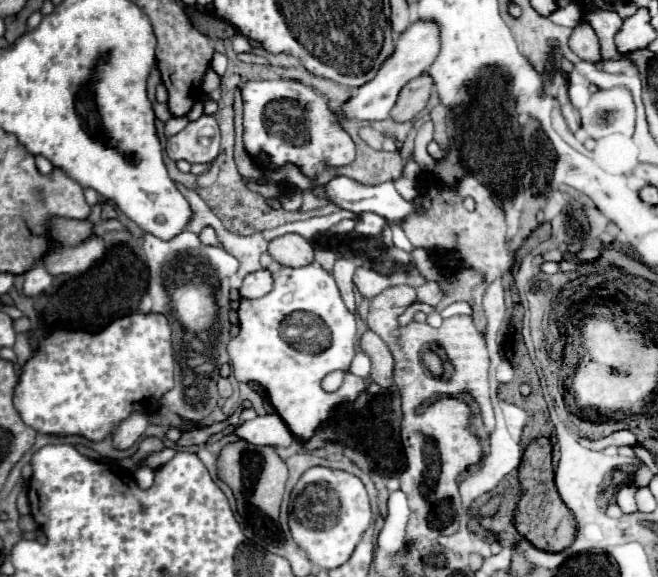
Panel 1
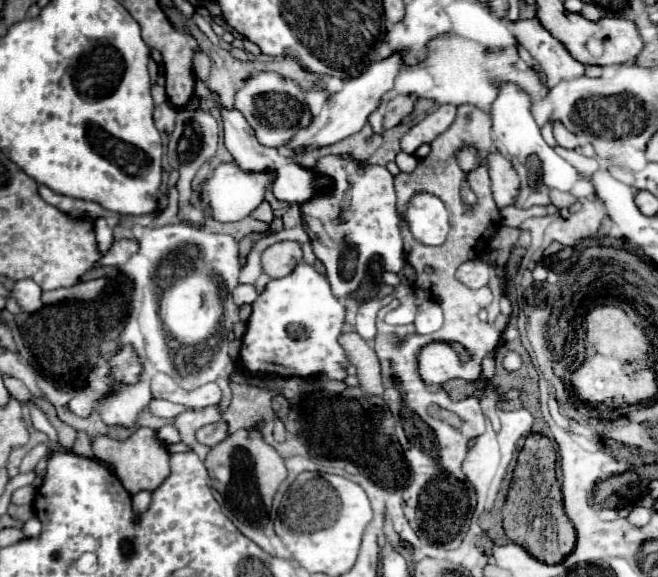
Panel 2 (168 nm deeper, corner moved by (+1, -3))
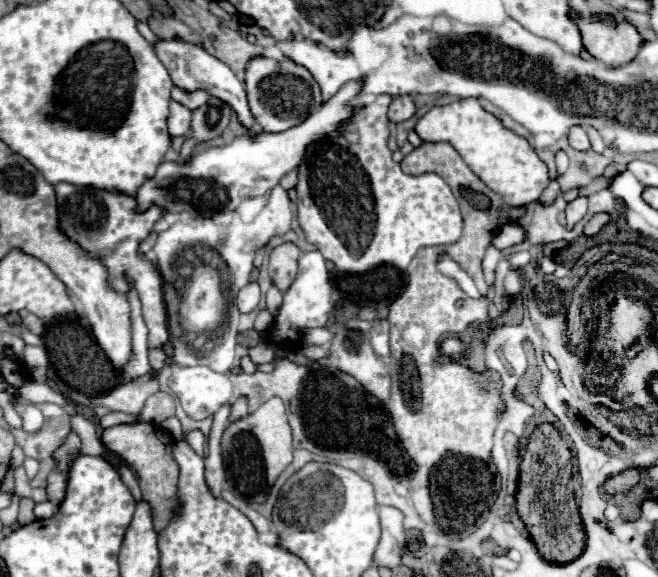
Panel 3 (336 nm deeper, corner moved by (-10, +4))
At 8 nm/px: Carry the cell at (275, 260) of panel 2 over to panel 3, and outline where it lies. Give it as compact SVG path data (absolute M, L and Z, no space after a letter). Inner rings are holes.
M282 243L278 245L272 255L270 255L270 277L272 283L284 293L292 285L298 269L298 259L300 259L300 249L294 243Z

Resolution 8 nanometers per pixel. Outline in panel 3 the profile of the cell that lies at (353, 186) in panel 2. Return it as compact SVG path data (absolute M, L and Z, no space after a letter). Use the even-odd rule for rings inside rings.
M378 95L374 103L356 109L352 119L338 127L340 135L310 143L298 167L298 223L306 241L312 243L324 259L332 261L342 273L364 273L374 269L378 263L392 263L398 269L406 269L418 249L452 245L462 233L460 207L448 183L436 173L424 173L418 177L406 175L402 173L400 163L392 161L386 117L390 101L390 95Z

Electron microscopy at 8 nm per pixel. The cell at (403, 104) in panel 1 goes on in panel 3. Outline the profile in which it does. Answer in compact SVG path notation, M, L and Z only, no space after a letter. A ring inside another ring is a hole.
M400 95L400 97L392 99L390 109L388 109L388 119L392 123L402 123L402 121L410 119L414 113L416 113L416 107L414 107L412 97L410 95Z

